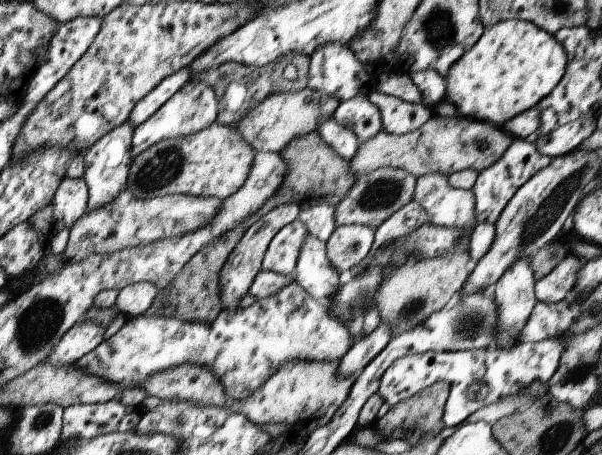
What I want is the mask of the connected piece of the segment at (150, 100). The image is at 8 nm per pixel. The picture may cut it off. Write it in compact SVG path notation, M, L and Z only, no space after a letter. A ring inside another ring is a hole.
M188 66L184 67L184 69L180 69L180 71L174 73L173 76L166 77L160 85L157 85L157 87L133 109L132 115L129 116L129 120L133 122L133 126L138 127L138 125L142 125L145 121L148 121L158 109L164 107L174 95L188 84L190 79L191 75L190 71L188 71Z

